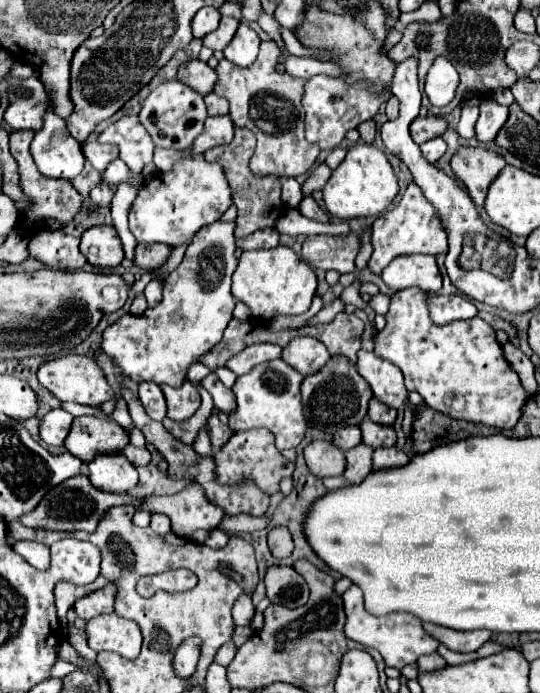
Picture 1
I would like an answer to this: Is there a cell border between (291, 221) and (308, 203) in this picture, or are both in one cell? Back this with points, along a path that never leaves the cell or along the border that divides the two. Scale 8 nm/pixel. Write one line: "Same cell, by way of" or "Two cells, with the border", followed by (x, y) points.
Two cells, with the border (299, 210), (300, 214), (303, 214), (306, 218), (309, 218), (310, 220), (315, 220), (323, 223), (328, 223), (329, 221)

